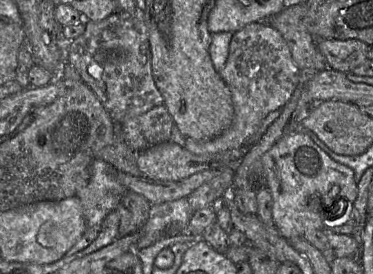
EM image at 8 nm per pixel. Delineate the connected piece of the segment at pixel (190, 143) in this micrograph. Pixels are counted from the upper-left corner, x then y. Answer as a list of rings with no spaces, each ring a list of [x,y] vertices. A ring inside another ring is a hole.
[[[252,22],[233,33],[227,61],[219,74],[231,92],[234,119],[226,130],[211,139],[197,141],[186,138],[185,149],[196,155],[243,147],[262,120],[271,111],[282,109],[289,101],[299,83],[300,70],[281,33],[267,22]]]

